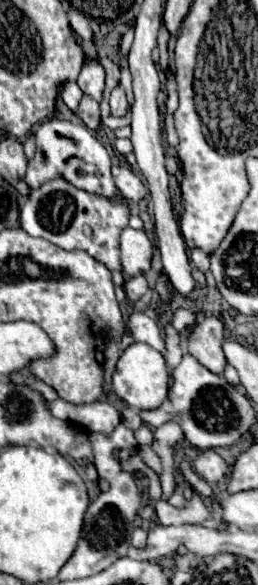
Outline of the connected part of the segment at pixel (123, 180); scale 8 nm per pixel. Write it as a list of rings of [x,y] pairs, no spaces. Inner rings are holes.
[[[114,165],[114,167],[112,167],[112,175],[114,175],[116,187],[120,189],[120,193],[122,193],[128,201],[138,203],[138,201],[146,195],[144,183],[142,183],[140,177],[134,175],[130,169],[124,169],[124,167]]]

